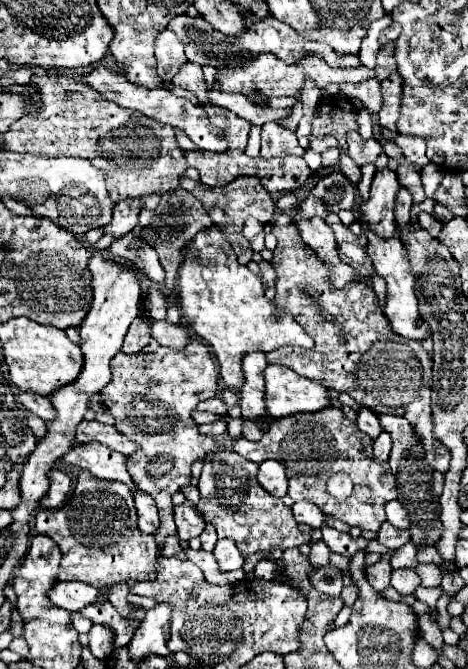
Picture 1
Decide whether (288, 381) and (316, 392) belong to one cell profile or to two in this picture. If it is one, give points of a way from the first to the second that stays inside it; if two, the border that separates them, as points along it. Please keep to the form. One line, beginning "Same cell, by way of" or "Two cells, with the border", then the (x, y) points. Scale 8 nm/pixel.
Same cell, by way of (303, 384)

